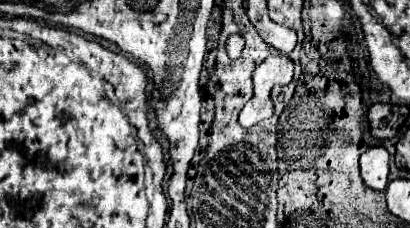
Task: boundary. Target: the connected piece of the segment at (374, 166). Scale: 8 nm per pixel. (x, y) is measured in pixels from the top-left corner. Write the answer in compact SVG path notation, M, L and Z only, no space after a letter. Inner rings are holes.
M370 147L360 157L360 171L364 183L372 189L384 191L388 185L388 163L390 163L390 155L384 147Z

